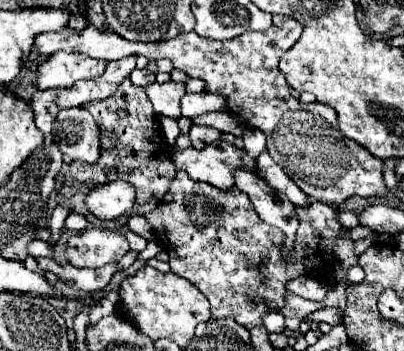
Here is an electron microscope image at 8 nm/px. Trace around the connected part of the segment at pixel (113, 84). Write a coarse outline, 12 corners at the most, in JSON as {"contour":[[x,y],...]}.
{"contour":[[137,56],[111,61],[97,79],[37,91],[35,125],[49,135],[61,109],[109,97],[136,67]]}

